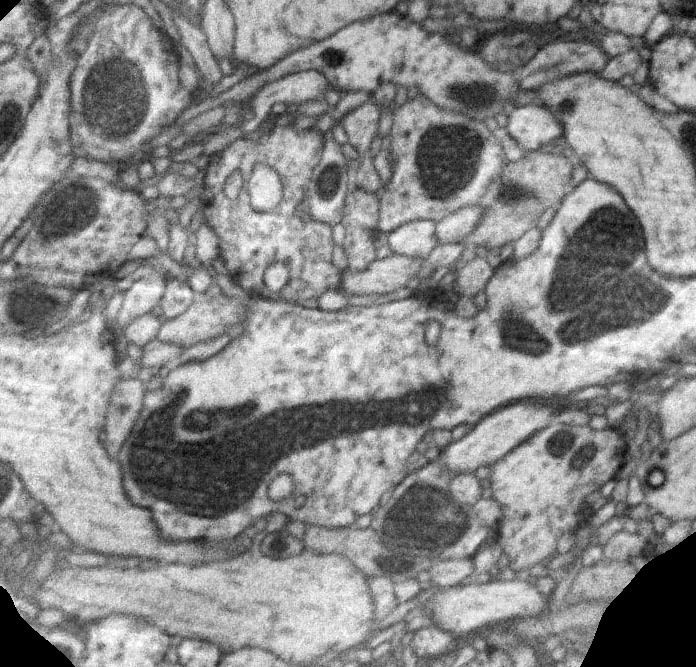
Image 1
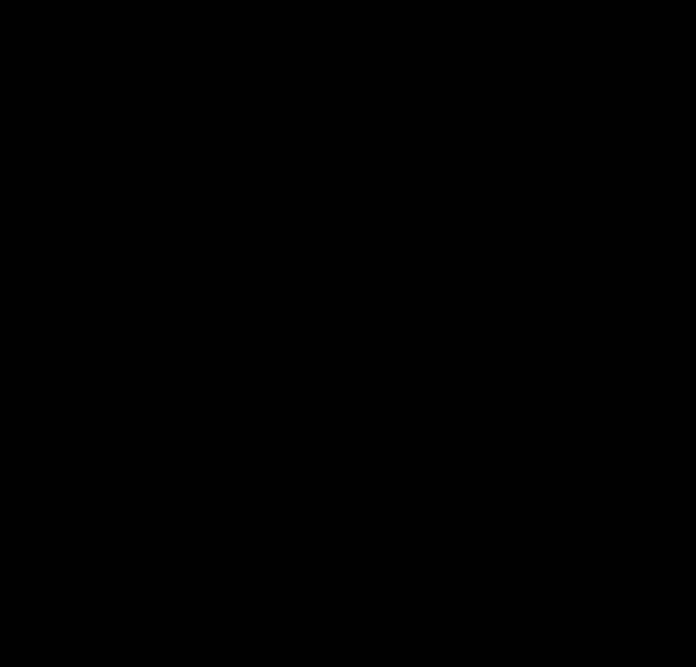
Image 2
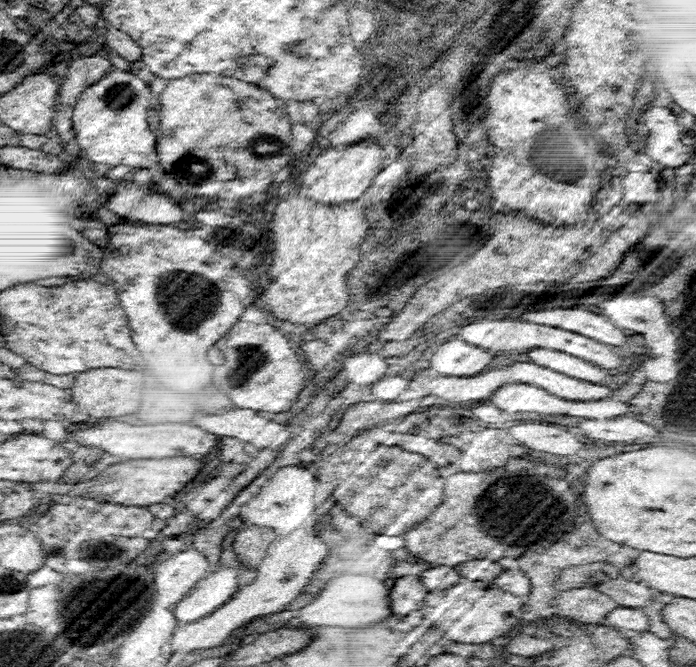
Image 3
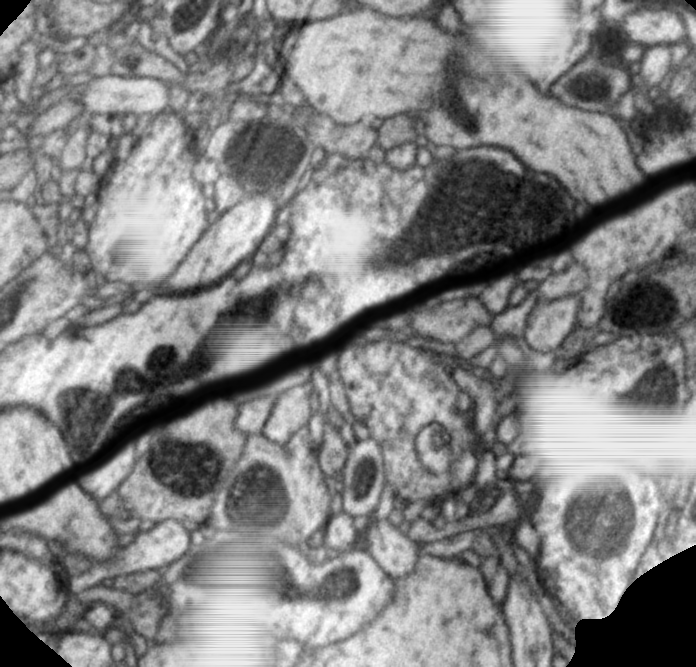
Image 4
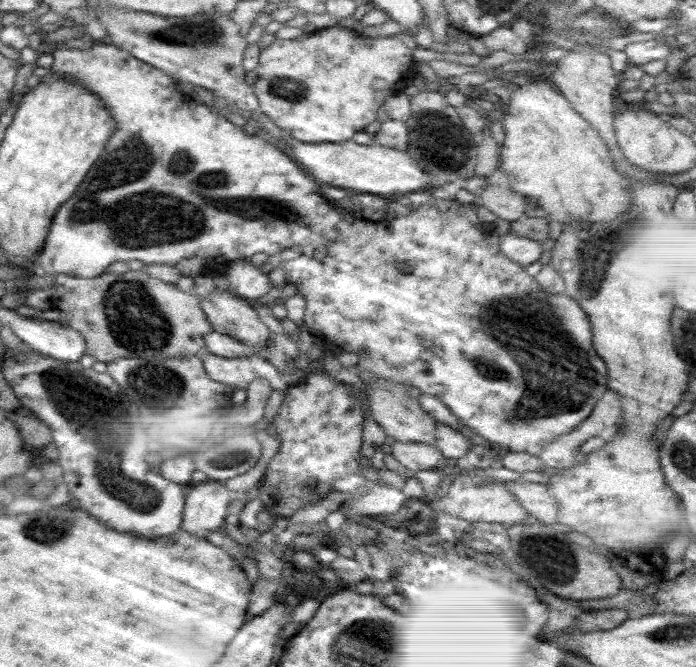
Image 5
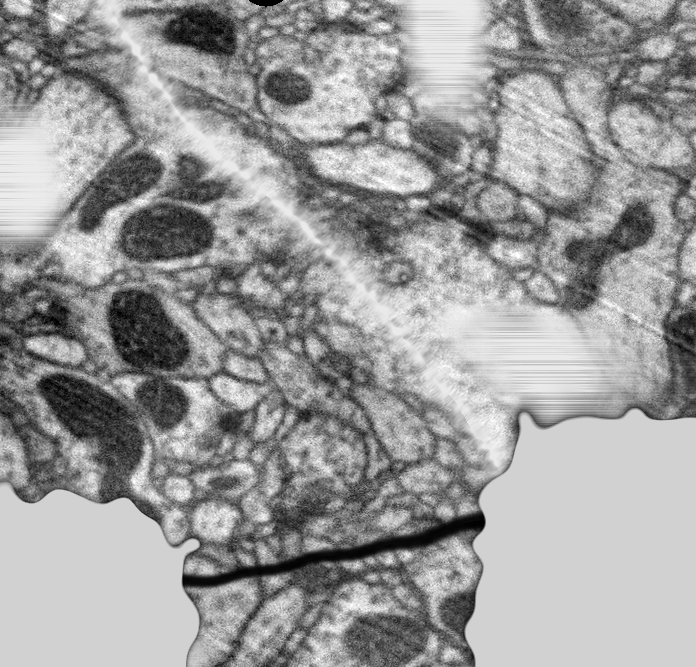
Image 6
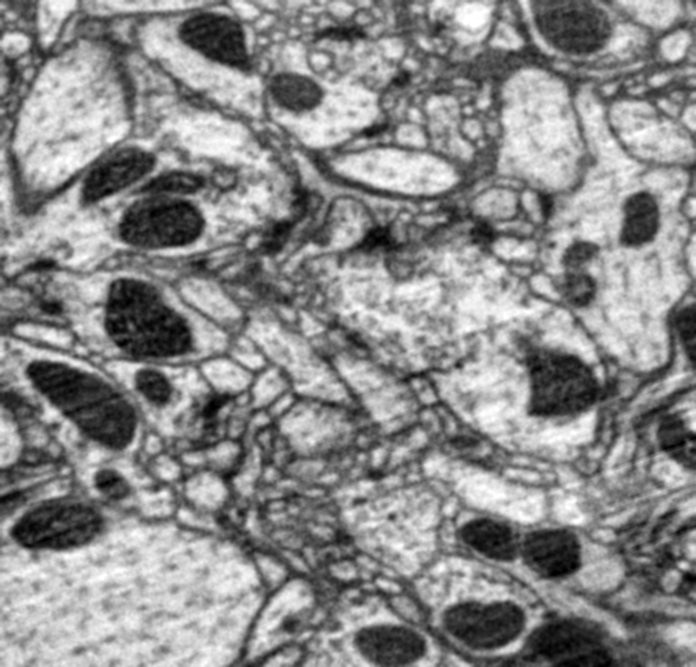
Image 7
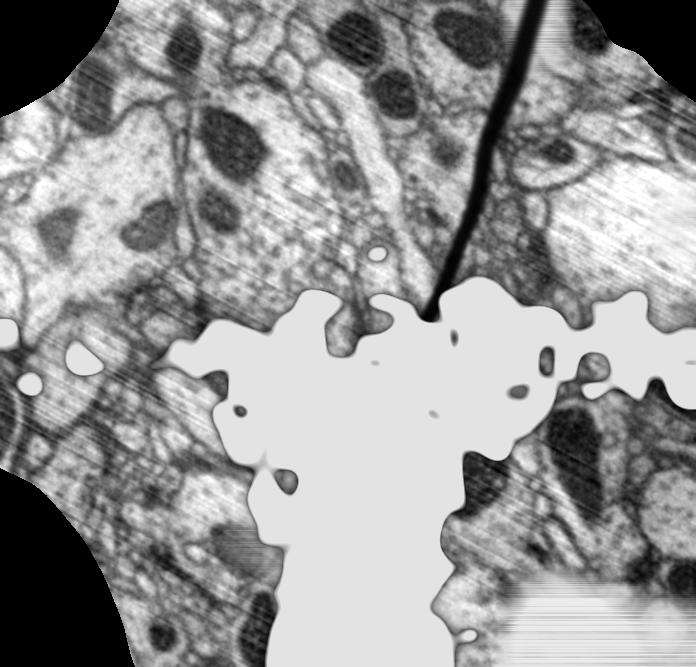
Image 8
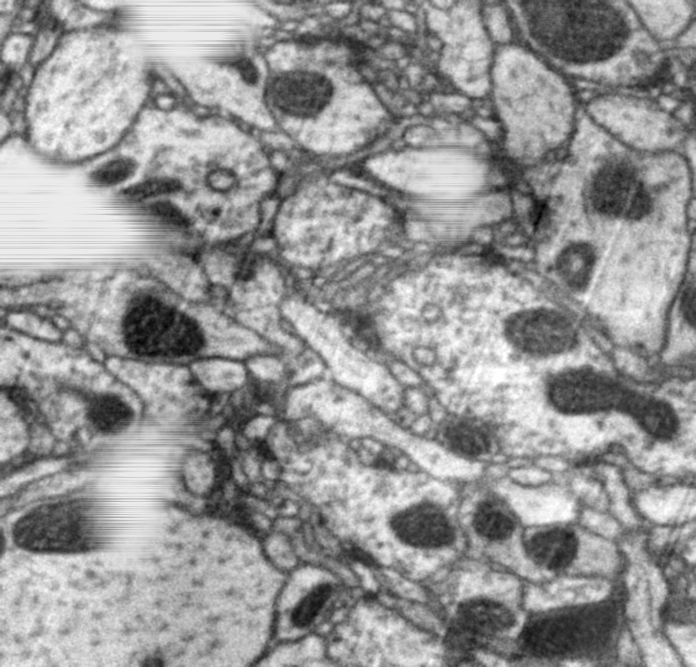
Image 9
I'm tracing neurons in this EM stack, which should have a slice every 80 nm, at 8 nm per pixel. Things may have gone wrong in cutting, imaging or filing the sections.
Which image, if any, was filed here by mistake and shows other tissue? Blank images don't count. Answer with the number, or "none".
3

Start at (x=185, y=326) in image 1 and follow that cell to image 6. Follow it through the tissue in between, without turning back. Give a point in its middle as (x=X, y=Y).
(x=401, y=432)

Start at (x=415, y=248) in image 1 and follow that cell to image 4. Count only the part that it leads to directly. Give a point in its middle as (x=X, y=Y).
(x=292, y=413)

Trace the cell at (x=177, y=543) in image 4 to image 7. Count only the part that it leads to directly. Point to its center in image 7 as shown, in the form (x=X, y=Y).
(x=56, y=337)

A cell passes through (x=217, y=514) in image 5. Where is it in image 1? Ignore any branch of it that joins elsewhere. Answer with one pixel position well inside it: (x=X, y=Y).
(x=301, y=86)

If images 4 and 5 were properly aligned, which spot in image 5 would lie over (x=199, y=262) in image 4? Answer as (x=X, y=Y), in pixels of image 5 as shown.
(x=317, y=153)

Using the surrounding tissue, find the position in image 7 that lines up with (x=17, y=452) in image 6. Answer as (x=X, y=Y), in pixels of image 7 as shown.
(x=11, y=438)

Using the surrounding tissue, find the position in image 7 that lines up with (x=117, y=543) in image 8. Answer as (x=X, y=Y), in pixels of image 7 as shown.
(x=386, y=17)

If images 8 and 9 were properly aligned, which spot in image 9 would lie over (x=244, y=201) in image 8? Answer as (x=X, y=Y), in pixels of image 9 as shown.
(x=526, y=354)

